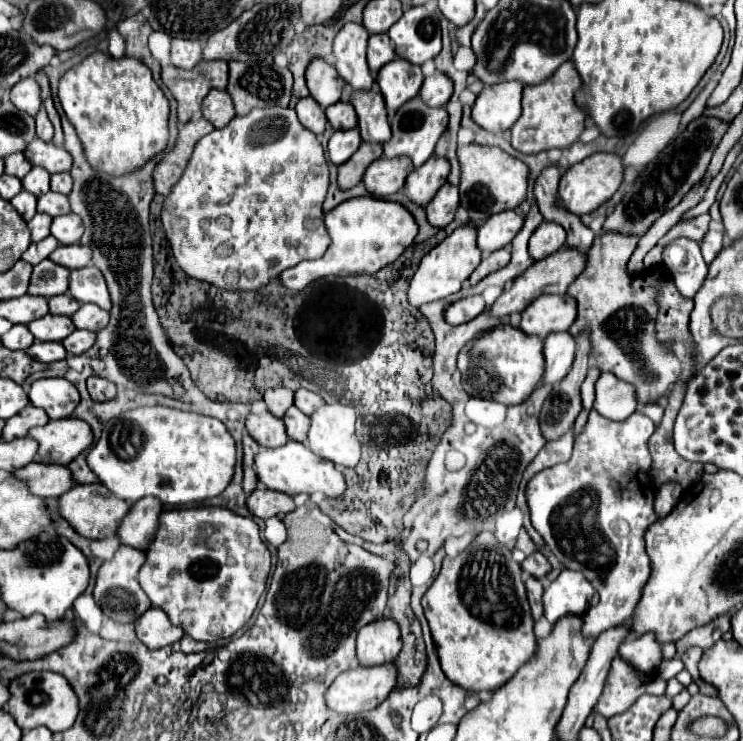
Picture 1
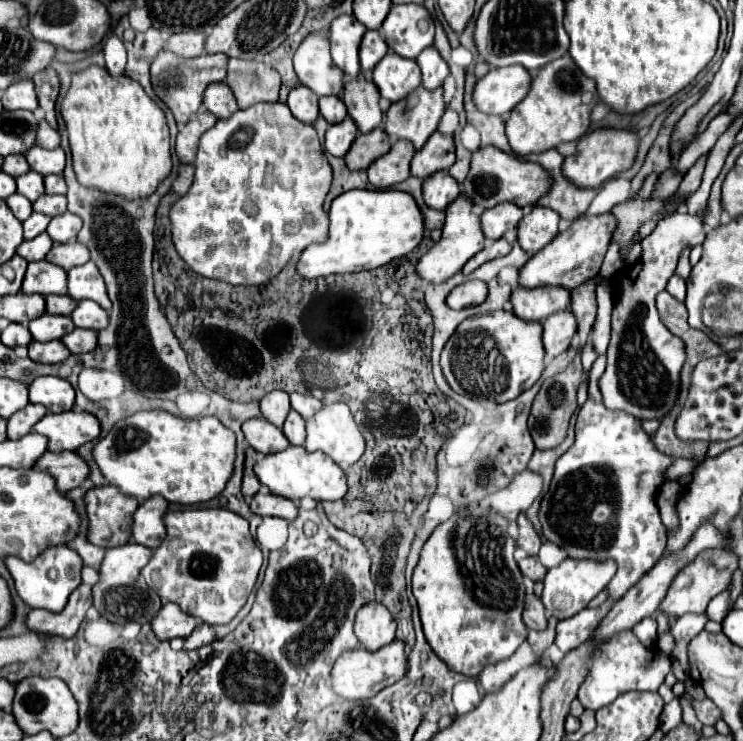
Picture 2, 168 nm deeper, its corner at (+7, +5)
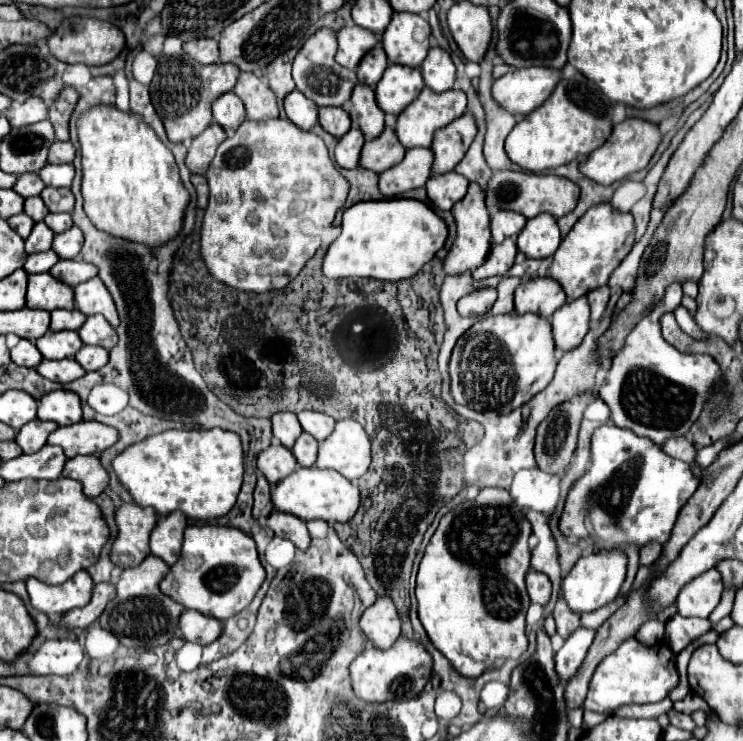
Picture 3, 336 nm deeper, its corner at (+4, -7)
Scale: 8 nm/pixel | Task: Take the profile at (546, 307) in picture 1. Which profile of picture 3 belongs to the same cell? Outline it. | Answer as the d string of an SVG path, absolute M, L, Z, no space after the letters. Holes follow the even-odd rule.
M538 276L520 284L514 292L514 304L518 314L534 312L550 318L566 302L564 290L550 276Z

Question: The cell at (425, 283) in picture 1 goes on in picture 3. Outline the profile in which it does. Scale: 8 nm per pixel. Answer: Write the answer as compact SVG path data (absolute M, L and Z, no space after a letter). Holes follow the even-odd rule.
M472 182L468 188L468 194L458 200L452 206L452 214L456 218L456 228L458 228L458 238L454 242L454 246L448 252L448 258L444 260L444 272L446 274L462 274L468 270L478 268L480 264L484 264L490 246L492 246L492 238L490 238L490 214L488 208L484 204L484 190Z

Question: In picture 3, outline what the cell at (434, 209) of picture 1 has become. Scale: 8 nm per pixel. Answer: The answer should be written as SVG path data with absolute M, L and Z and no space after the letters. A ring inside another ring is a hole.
M448 172L444 176L430 176L426 182L430 202L440 210L450 210L468 190L468 180L458 172Z

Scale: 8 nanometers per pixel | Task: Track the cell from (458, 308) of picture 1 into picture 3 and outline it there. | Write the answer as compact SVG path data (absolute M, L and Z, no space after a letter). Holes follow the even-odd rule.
M478 288L464 298L458 300L458 312L462 316L472 316L472 314L486 314L492 304L496 302L496 288Z

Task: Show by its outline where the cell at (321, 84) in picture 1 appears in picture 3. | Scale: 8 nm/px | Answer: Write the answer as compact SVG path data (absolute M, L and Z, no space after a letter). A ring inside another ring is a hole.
M324 26L316 34L312 34L302 48L298 50L294 58L294 68L292 68L292 78L296 82L296 88L316 102L318 106L344 106L344 102L350 100L352 88L356 86L356 74L340 64L336 64L334 54L336 54L336 30Z

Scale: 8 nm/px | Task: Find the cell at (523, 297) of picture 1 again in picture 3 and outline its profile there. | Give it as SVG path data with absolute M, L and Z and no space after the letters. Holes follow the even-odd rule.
M608 204L590 208L568 232L554 254L554 262L548 276L564 286L568 298L584 296L604 284L608 284L612 272L622 264L634 244L634 218L630 212L612 212Z

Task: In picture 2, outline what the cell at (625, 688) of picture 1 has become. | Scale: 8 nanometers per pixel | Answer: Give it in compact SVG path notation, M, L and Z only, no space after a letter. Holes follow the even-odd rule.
M621 632L613 640L605 642L601 650L597 650L593 666L585 678L585 682L579 688L577 700L583 708L599 710L607 704L611 704L619 694L629 690L657 690L665 676L671 672L671 660L661 654L657 648L645 648L639 644L639 640L633 636L633 632Z

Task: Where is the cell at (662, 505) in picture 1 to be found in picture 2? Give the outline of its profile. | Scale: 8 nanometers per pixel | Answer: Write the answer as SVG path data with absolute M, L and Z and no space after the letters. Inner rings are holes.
M679 458L679 460L675 460L675 462L667 468L665 478L667 478L667 480L679 480L681 476L687 476L687 474L691 472L693 466L695 466L695 464L693 464L691 460L683 460L683 458Z

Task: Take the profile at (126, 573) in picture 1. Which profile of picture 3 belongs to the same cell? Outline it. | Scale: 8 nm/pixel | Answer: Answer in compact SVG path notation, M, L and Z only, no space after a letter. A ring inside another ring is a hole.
M148 556L140 566L126 568L120 582L116 584L116 598L106 606L98 618L100 626L112 632L128 648L146 648L164 646L178 632L178 618L184 612L182 604L176 604L170 596L164 596L158 588L160 578L168 574L168 564L156 556Z

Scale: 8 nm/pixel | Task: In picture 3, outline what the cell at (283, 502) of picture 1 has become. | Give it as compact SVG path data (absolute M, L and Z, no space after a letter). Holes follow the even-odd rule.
M272 512L268 516L266 524L274 530L276 536L290 540L300 550L308 550L310 534L308 534L304 520L292 516L292 514L286 514L286 512Z

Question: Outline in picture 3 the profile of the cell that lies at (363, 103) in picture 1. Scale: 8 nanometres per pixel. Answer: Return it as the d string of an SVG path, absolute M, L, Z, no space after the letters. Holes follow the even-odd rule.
M356 84L350 98L350 118L362 130L366 140L372 140L384 130L384 112L378 108L374 90L366 84Z

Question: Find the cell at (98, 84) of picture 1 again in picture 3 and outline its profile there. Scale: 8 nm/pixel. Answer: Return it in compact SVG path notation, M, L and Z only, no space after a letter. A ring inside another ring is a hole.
M110 106L90 108L88 112L84 112L84 116L80 116L76 128L82 146L84 212L88 214L92 224L102 232L108 232L110 236L120 236L122 240L144 244L150 250L164 246L166 242L176 238L184 224L190 194L178 176L178 166L172 152L156 138L152 128L144 124L144 120L134 112L126 114Z

